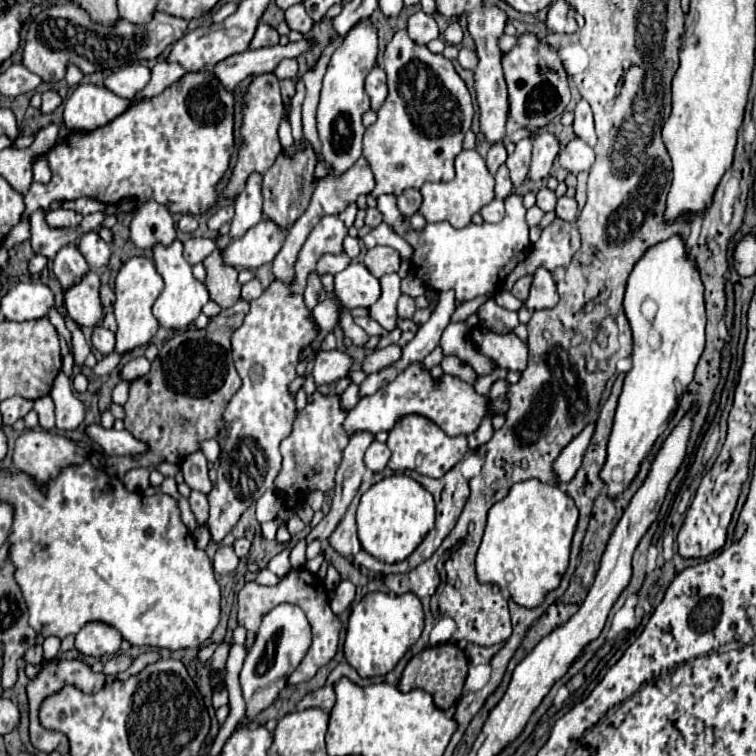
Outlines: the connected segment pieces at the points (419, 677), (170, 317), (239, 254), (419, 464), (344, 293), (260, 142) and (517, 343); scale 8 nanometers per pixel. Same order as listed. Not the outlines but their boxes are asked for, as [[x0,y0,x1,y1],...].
[[399,642,469,710],[153,240,209,330],[223,218,287,268],[387,416,469,478],[335,262,381,308],[225,72,285,194],[475,328,527,370]]

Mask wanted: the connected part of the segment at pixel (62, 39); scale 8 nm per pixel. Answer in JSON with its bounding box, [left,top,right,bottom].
[23,2,187,82]

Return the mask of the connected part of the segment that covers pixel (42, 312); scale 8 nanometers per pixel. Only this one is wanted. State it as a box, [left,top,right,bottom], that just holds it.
[1,282,53,322]

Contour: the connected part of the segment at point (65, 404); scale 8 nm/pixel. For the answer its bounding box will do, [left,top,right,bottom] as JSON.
[49,372,85,432]

